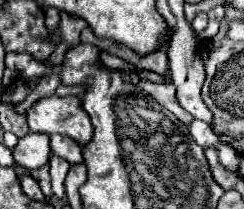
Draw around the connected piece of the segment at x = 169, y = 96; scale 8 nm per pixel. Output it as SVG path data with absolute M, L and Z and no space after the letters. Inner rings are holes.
M140 80L140 88L144 92L148 92L152 98L156 98L166 110L172 110L172 114L176 114L176 118L180 118L184 124L190 124L194 118L176 102L176 90L172 84L164 82L164 84L152 84L148 80Z

